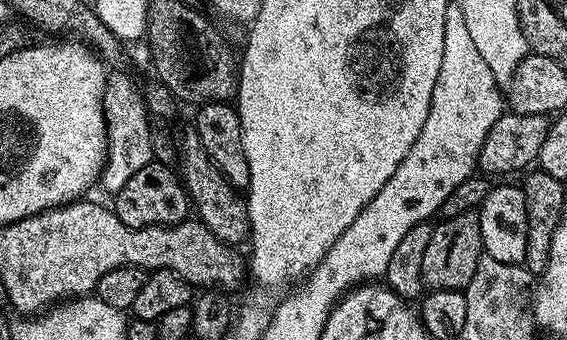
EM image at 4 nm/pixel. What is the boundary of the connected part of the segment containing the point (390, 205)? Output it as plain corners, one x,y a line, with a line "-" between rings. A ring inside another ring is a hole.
450,19
446,23
442,71
438,71
438,83
434,83
432,106
426,115
426,123
422,125
422,131
414,147
410,147
398,171
394,171
391,179
377,191
375,197
356,216
354,223
350,223
350,227
332,244
332,248
329,249
319,268
318,274
320,273
323,281
336,292
336,295
347,290
350,284
356,287
369,279
383,278
387,274
388,264
398,243
402,243
402,235
406,235
406,231
410,231
415,225
432,219
428,217
435,218
450,194
477,172
482,143
490,127
494,127
494,123
500,120
505,112
500,93
502,93
501,86
497,85
490,67
486,67
486,59
478,55
478,47
474,47
470,35
465,31
464,22
459,19

